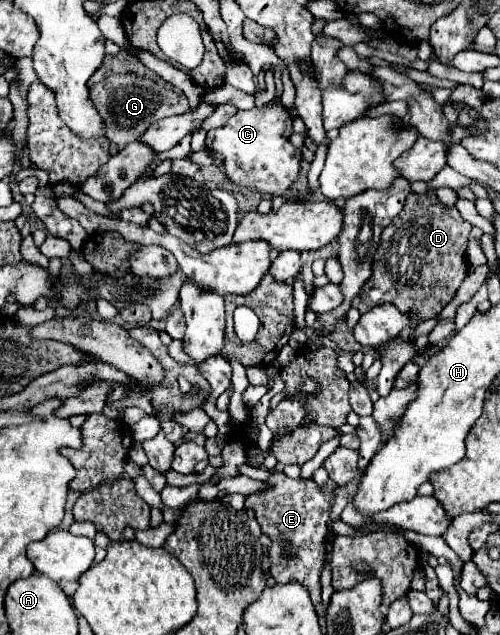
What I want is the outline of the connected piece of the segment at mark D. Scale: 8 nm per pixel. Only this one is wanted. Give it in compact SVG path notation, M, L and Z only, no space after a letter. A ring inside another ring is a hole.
M434 192L408 194L404 210L384 228L374 254L372 278L368 282L374 290L380 290L380 302L390 302L418 320L440 314L468 272L464 254L470 230L472 224L456 208L440 206ZM444 290L448 290L448 296L444 296Z

